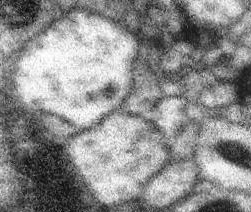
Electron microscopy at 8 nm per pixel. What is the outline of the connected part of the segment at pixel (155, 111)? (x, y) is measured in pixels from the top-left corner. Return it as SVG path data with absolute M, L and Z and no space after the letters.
M162 96L156 106L144 114L144 120L164 136L166 146L174 146L178 132L188 122L186 104L182 96Z

